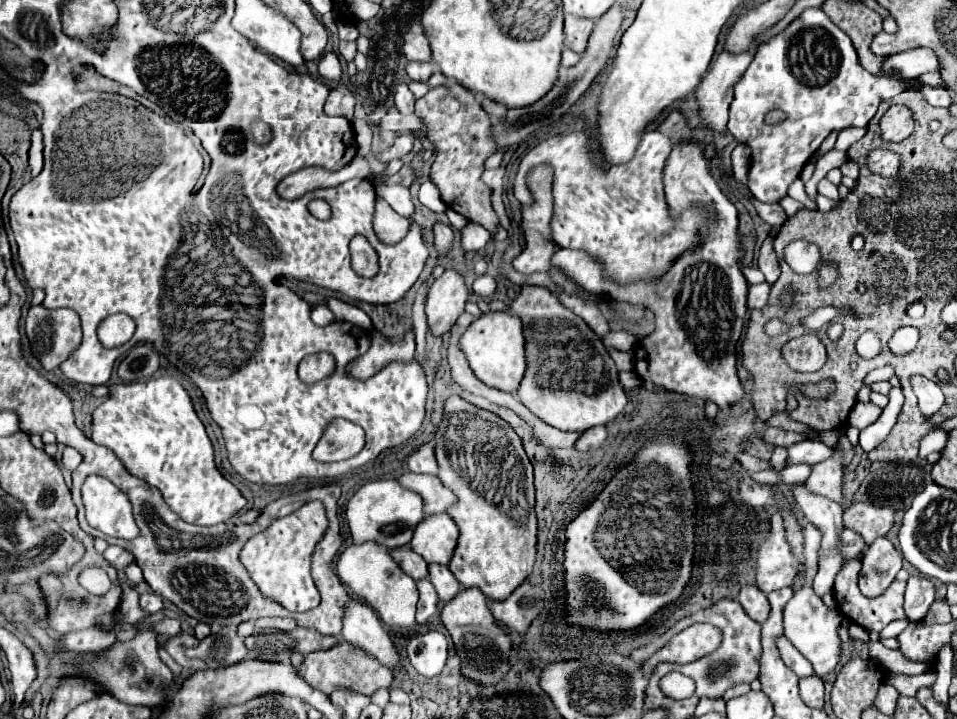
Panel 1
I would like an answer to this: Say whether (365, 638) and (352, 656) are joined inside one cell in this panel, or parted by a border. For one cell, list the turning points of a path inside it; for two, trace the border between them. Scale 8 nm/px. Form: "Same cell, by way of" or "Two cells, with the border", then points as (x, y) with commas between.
Two cells, with the border (341, 640), (364, 649), (368, 654), (375, 657), (377, 661), (380, 661), (381, 665), (388, 667), (393, 672)

